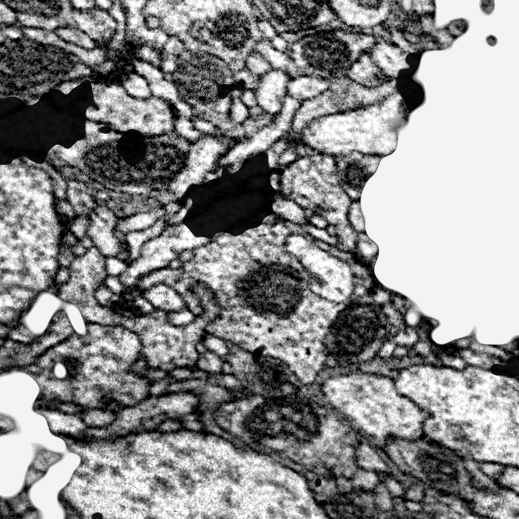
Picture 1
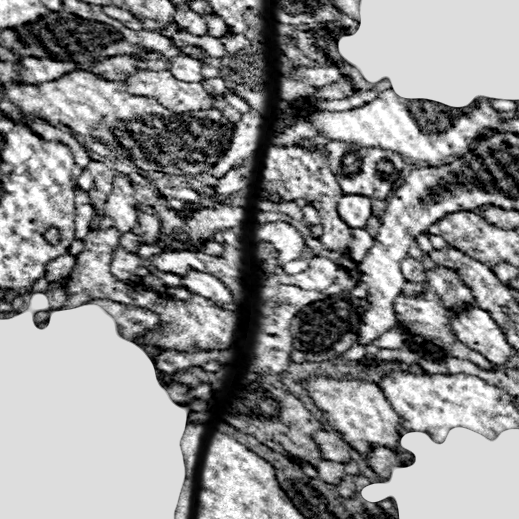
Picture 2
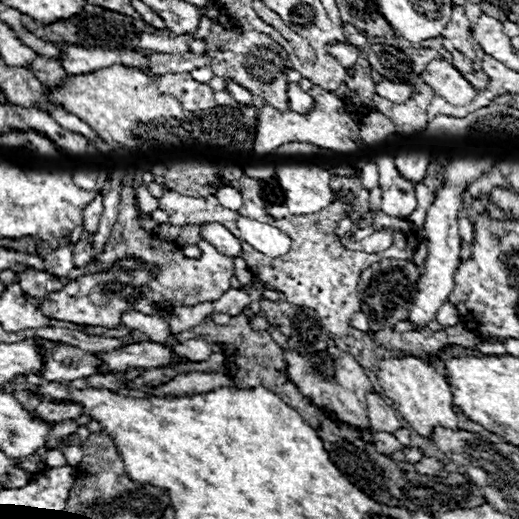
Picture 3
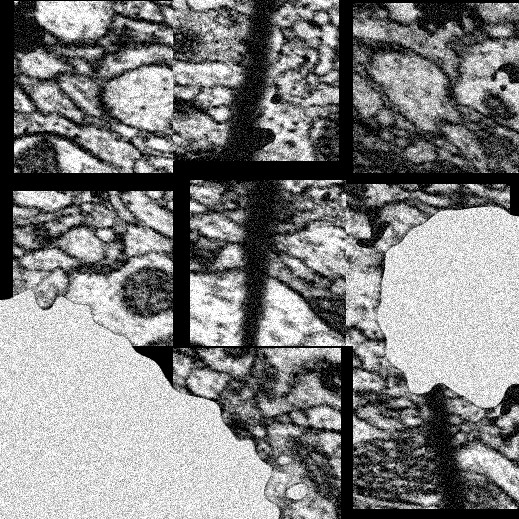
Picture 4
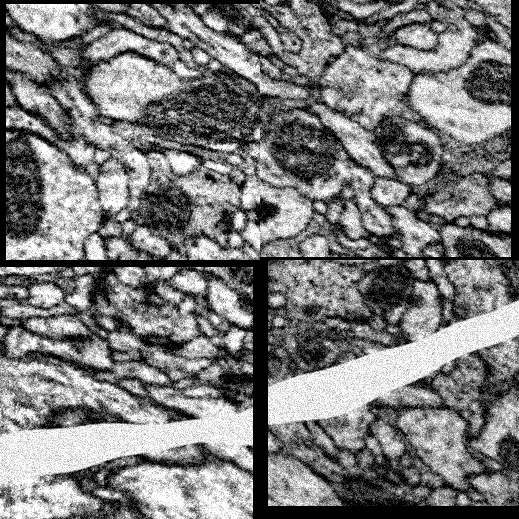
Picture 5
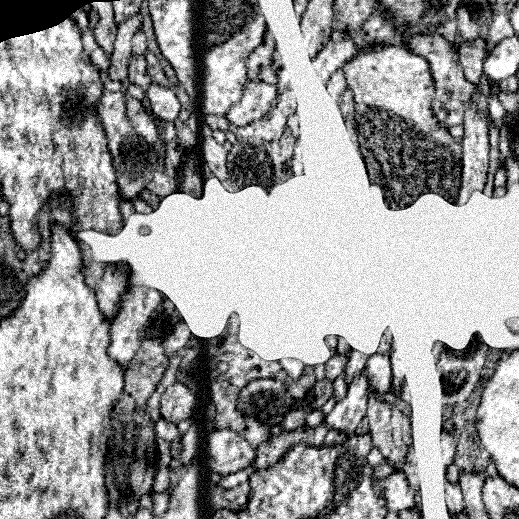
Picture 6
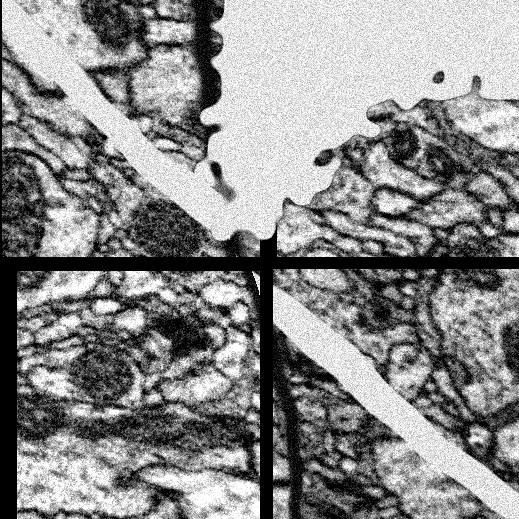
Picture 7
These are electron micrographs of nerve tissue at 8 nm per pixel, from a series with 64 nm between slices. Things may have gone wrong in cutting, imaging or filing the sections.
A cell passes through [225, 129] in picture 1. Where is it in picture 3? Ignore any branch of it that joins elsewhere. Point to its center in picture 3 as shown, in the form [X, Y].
[256, 61]

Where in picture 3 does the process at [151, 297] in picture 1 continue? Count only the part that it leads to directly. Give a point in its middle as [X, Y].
[229, 246]

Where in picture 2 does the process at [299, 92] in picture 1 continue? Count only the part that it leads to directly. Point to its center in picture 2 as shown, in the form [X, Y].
[312, 76]

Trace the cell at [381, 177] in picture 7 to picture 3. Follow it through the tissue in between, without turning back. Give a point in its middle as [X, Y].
[334, 130]

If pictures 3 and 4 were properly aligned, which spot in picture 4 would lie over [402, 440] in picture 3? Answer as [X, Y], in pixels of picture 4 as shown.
[390, 123]

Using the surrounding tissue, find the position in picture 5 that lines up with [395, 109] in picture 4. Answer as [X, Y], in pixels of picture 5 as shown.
[419, 456]

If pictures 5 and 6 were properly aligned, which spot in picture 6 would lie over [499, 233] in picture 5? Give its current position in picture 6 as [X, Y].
[375, 494]

